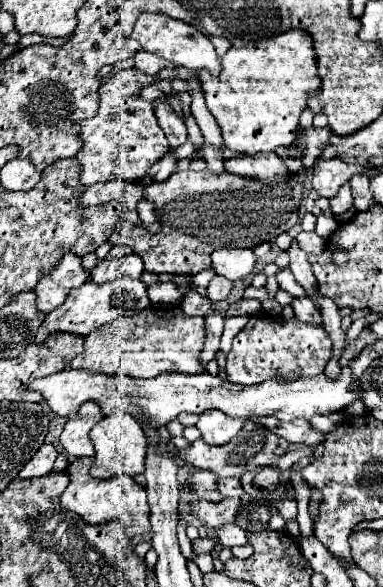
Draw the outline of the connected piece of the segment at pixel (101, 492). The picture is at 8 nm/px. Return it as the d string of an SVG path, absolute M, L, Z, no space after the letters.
M78 458L68 466L70 486L60 496L62 508L76 512L88 524L104 524L104 522L110 522L110 520L120 520L126 526L126 534L130 538L150 534L148 502L146 502L144 486L136 484L130 476L114 476L114 478L108 478L108 480L92 478L90 472L88 472L90 466L92 466L92 458Z

